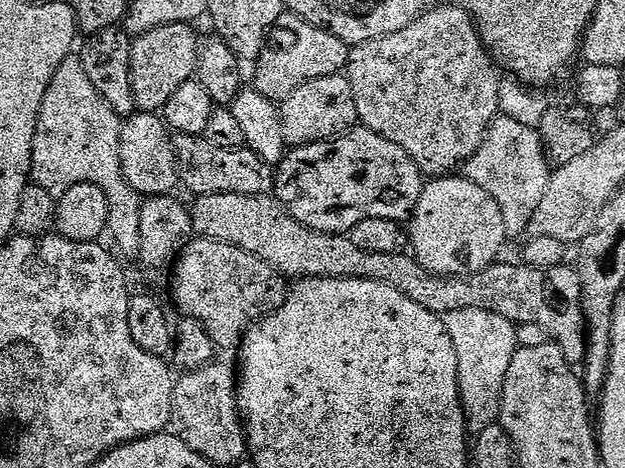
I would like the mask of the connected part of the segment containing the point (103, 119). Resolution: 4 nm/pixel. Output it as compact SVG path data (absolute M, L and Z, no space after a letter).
M69 55L59 66L59 70L55 70L55 78L51 78L51 86L47 86L47 94L43 98L41 109L37 115L37 133L33 136L31 180L32 183L43 186L43 190L47 190L47 194L58 198L63 194L67 194L67 190L71 190L71 186L79 186L80 184L94 184L95 186L99 186L107 194L107 202L109 203L108 239L113 239L114 245L112 244L112 247L116 249L122 257L125 255L127 259L137 262L141 259L141 251L139 250L139 214L141 213L141 202L143 198L135 190L131 190L131 186L123 174L123 166L119 162L119 134L121 133L122 123L122 117L117 116L115 110L111 110L111 106L107 106L107 102L103 102L103 98L99 98L99 90L95 90L95 86L91 86L91 78L87 78L87 70L82 66L80 59L78 59L76 55Z

